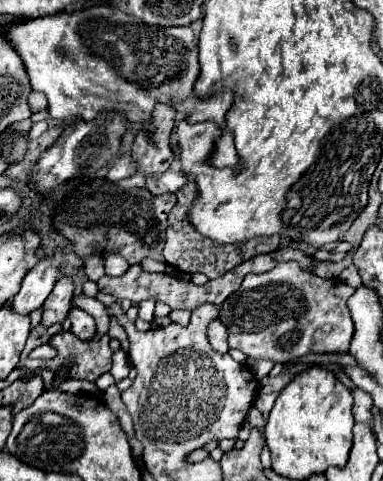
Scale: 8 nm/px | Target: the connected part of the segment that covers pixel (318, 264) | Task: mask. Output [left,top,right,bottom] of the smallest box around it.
[313,254,353,277]

